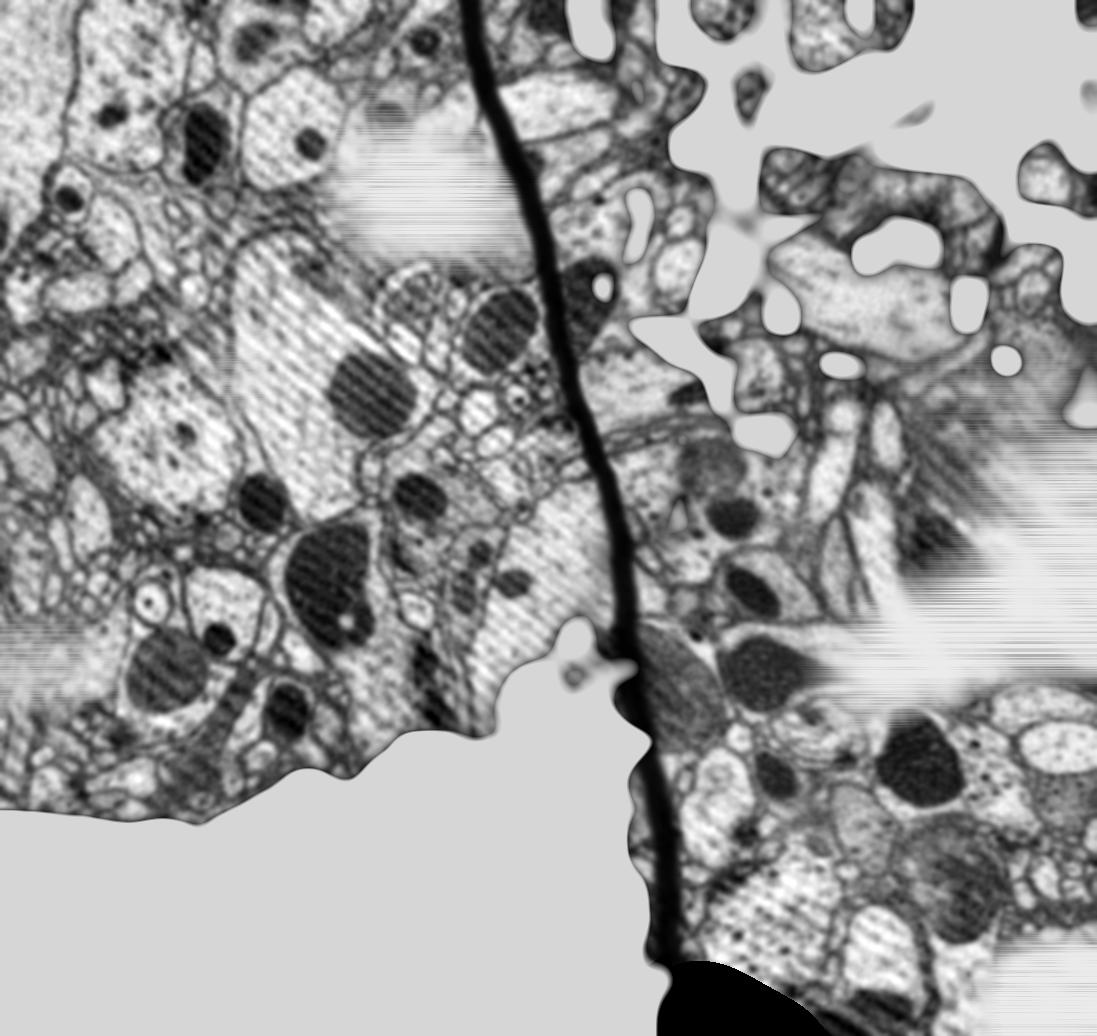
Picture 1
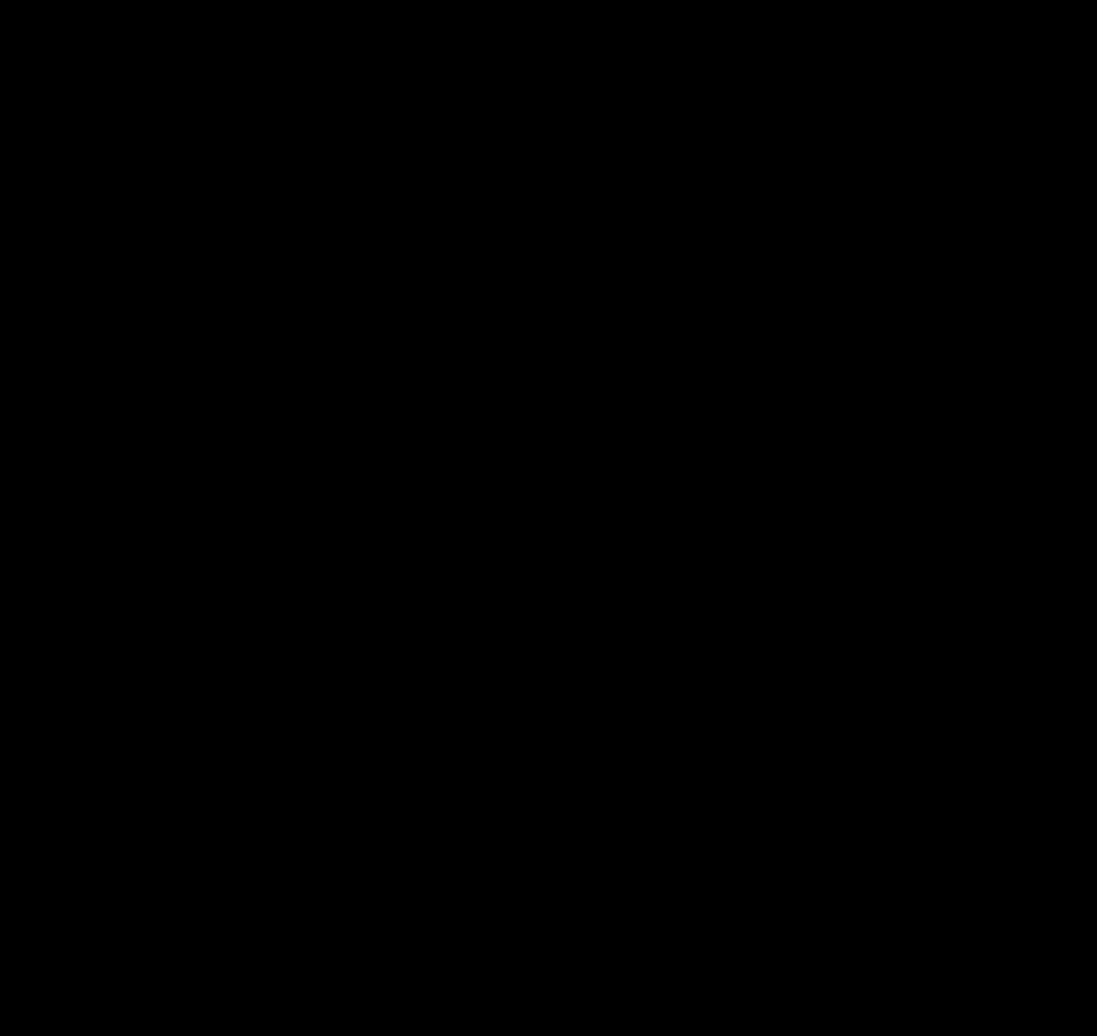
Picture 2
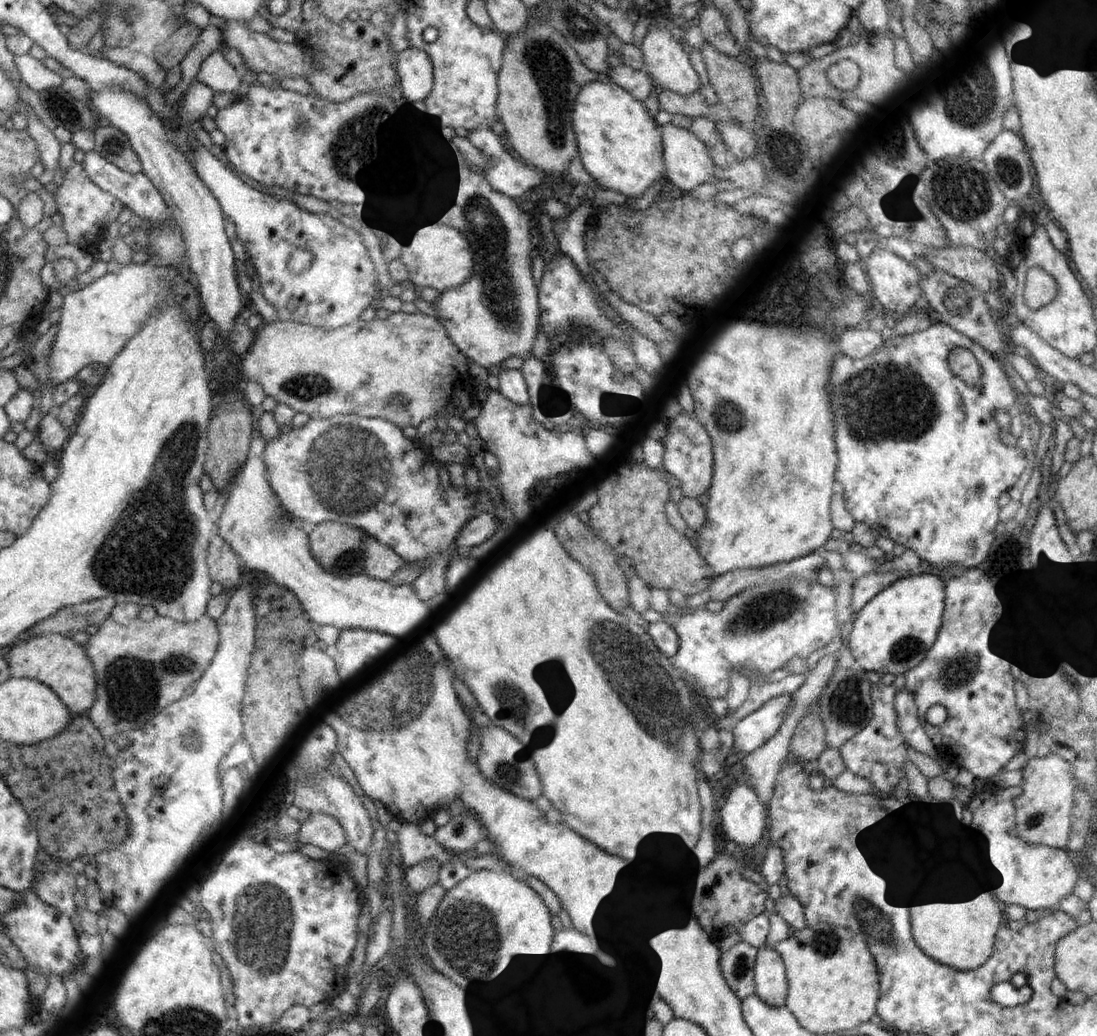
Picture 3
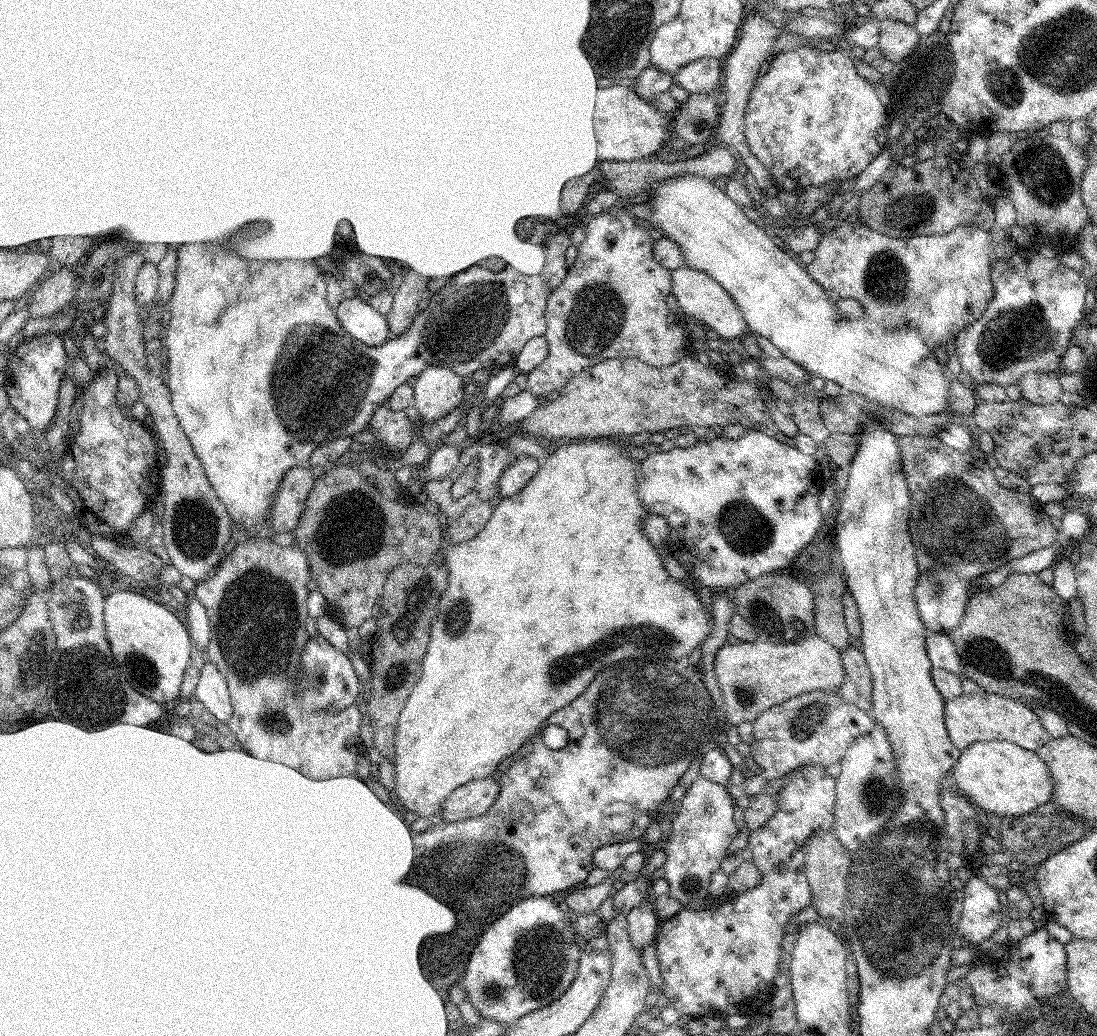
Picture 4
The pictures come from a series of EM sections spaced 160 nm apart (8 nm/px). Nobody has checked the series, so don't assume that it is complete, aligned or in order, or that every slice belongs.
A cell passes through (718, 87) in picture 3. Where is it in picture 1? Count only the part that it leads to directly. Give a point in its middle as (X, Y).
(393, 108)

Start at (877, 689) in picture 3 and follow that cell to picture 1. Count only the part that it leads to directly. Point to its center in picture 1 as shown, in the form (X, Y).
(249, 727)

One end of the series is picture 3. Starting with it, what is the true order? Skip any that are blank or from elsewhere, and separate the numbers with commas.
3, 1, 4

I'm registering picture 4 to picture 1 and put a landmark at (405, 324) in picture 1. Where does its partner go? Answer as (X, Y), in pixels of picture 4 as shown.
(367, 306)

